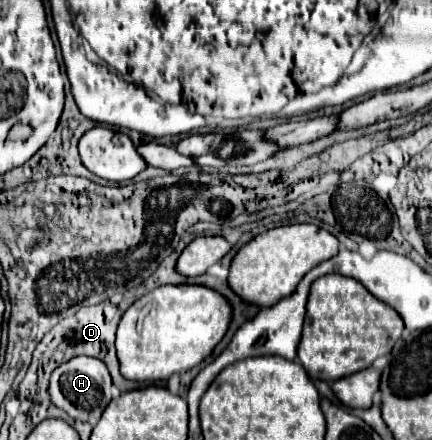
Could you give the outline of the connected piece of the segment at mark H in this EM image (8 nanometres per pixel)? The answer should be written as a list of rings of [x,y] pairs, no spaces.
[[[76,356],[64,364],[60,364],[50,378],[50,400],[54,406],[58,406],[60,410],[64,410],[70,418],[80,420],[80,422],[88,422],[88,424],[96,424],[96,420],[102,416],[104,408],[110,404],[112,400],[112,378],[106,370],[106,364],[98,358],[92,356]]]

